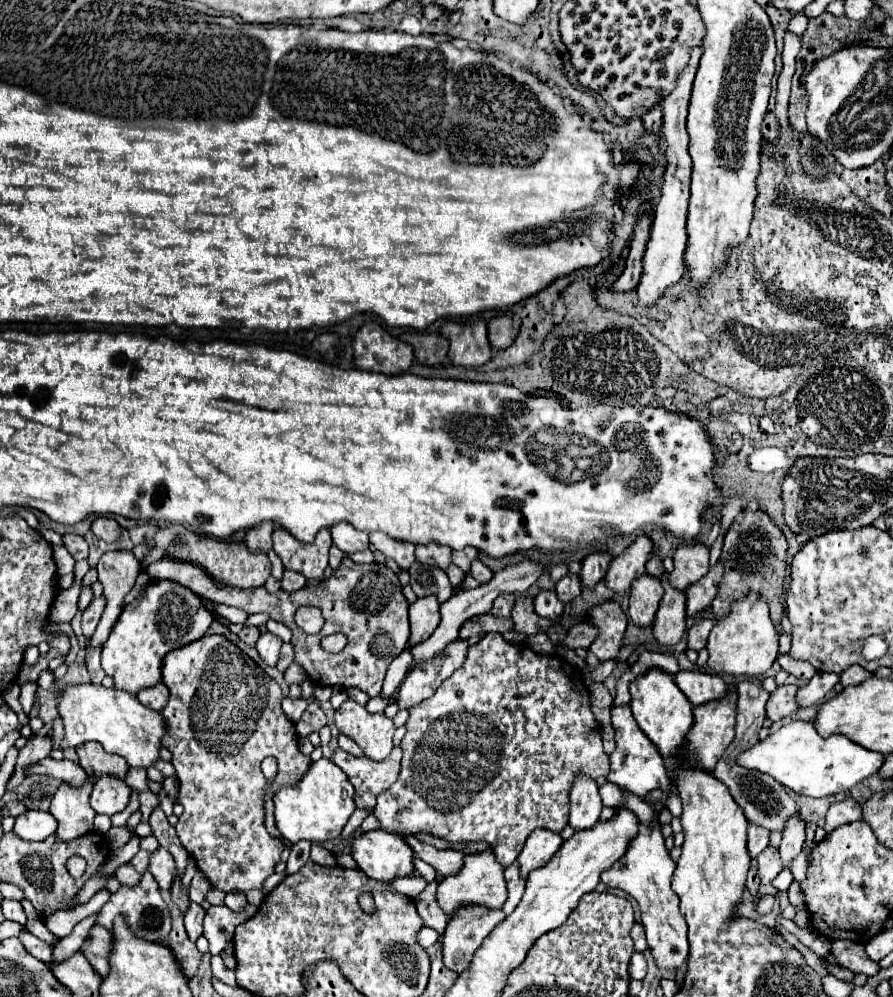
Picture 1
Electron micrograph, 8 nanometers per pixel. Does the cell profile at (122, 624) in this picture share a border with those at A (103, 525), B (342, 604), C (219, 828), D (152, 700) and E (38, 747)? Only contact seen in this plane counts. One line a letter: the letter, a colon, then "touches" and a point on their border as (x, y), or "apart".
A: apart
B: touches (182, 585)
C: touches (175, 649)
D: touches (146, 687)
E: apart

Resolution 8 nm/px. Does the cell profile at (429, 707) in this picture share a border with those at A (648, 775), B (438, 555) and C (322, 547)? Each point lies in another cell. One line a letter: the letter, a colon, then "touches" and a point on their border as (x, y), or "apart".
A: touches (609, 766)
B: apart
C: apart

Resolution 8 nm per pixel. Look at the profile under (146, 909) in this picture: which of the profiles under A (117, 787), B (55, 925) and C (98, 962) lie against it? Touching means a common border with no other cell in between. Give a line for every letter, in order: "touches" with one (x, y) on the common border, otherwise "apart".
A: apart
B: touches (104, 904)
C: touches (103, 927)

